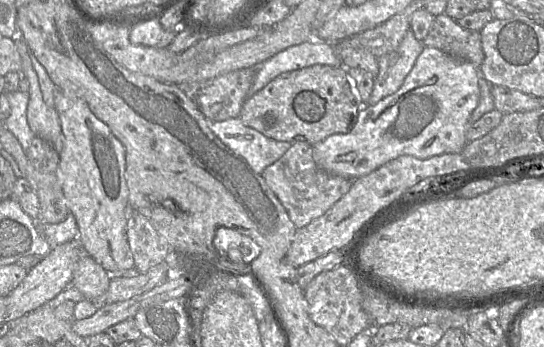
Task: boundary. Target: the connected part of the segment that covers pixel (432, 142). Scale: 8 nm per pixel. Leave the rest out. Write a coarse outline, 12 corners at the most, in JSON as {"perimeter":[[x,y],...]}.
{"perimeter":[[424,46],[398,91],[312,145],[354,180],[461,153],[480,69]]}

